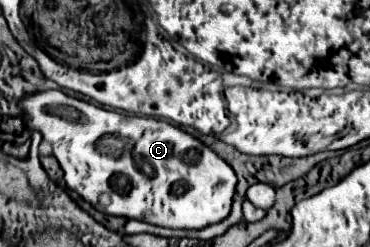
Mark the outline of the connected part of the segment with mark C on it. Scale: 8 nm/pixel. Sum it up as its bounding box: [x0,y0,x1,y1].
[17,90,237,230]

